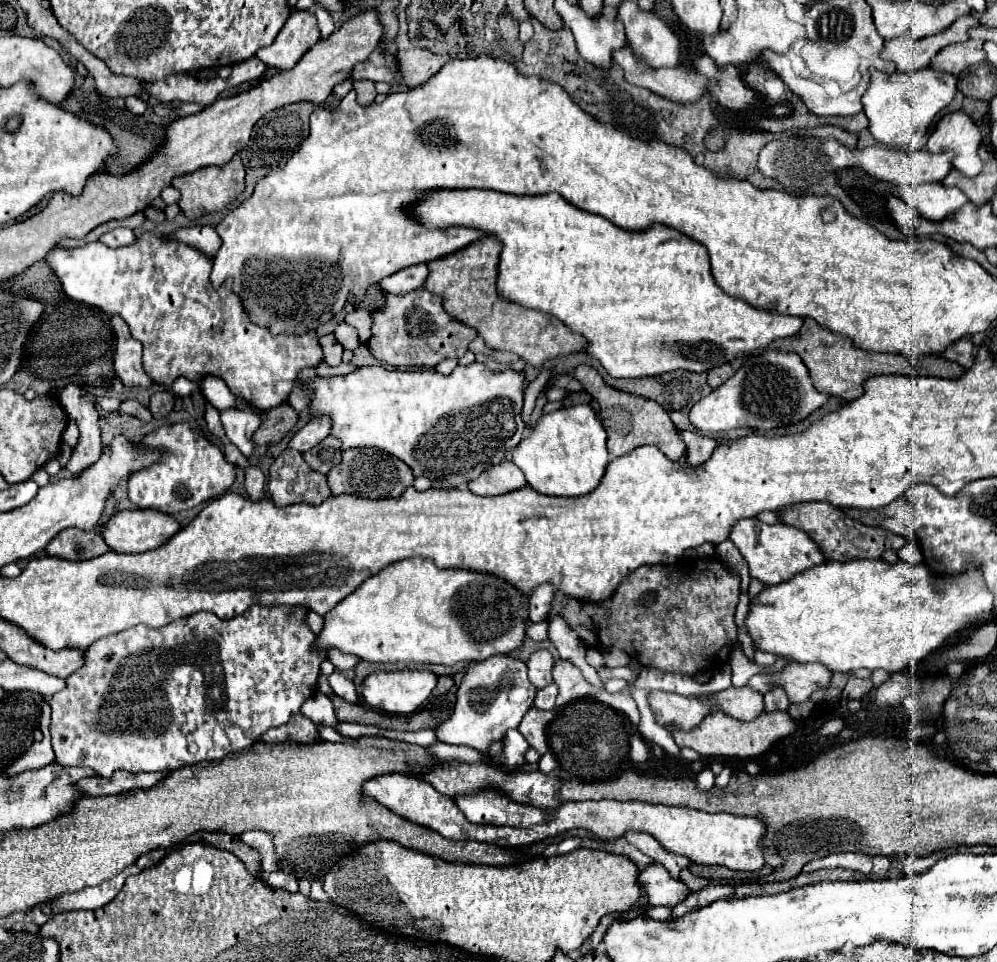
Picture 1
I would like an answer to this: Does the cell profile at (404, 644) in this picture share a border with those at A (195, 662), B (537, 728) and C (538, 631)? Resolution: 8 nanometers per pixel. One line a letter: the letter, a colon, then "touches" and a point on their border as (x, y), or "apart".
A: touches (314, 648)
B: apart
C: touches (525, 629)

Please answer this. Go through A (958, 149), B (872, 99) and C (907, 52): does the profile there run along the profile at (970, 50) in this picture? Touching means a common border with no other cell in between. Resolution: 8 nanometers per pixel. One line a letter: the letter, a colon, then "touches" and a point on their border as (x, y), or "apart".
A: apart
B: touches (943, 72)
C: touches (944, 48)

